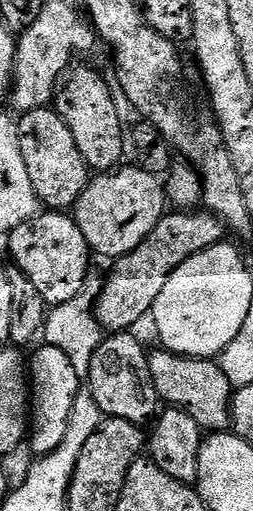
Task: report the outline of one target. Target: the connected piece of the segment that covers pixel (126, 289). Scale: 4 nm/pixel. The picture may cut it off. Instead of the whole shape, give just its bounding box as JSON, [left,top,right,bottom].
[96,212,226,332]

